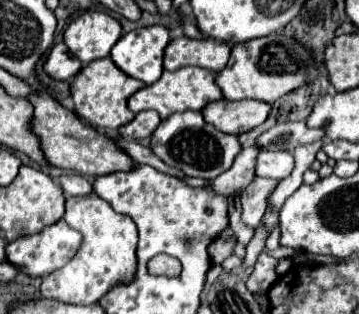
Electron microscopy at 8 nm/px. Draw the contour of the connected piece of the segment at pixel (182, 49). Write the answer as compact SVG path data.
M179 37L173 39L163 57L163 67L167 71L175 71L185 65L197 65L203 69L211 69L219 73L229 59L229 45L219 43L215 39L189 39L189 37Z

